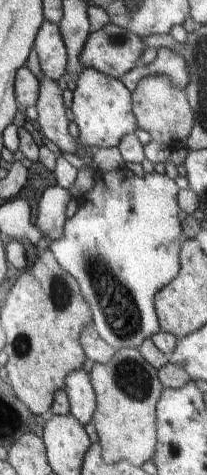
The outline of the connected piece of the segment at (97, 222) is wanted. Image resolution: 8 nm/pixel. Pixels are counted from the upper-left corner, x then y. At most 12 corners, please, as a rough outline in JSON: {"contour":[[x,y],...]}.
{"contour":[[95,171],[49,249],[115,351],[161,331],[179,187]]}

